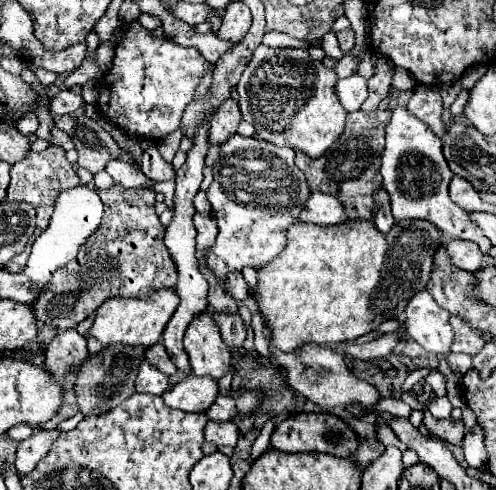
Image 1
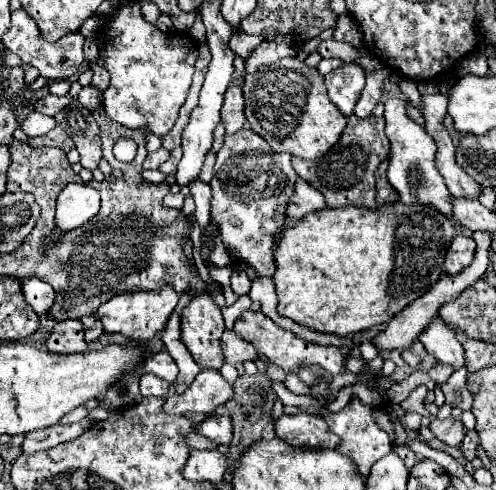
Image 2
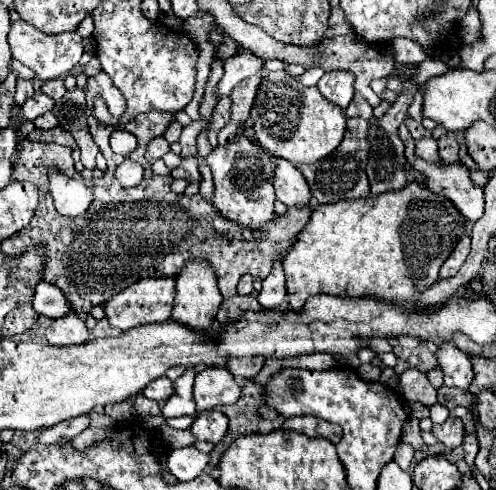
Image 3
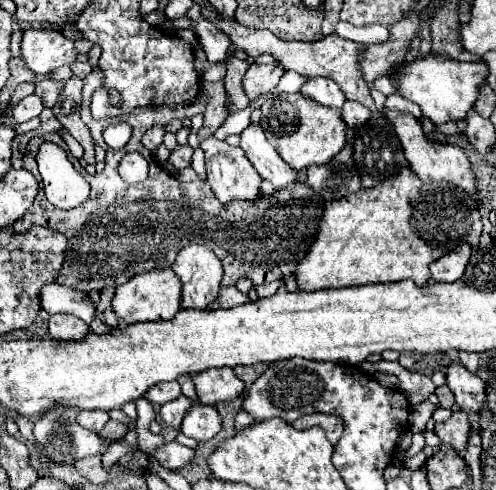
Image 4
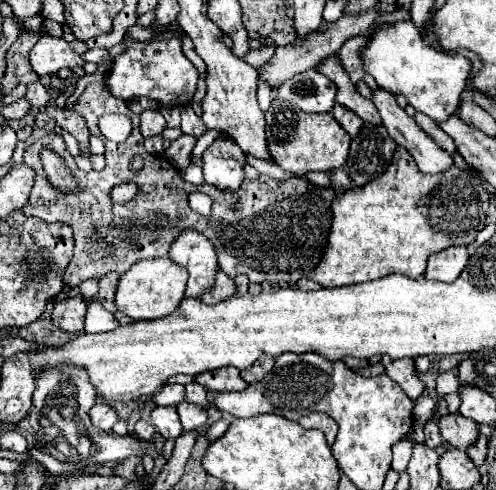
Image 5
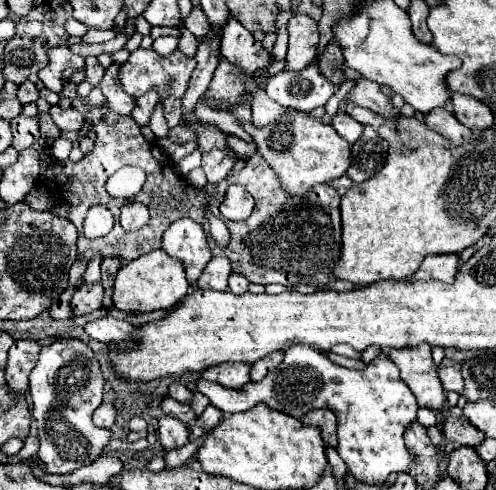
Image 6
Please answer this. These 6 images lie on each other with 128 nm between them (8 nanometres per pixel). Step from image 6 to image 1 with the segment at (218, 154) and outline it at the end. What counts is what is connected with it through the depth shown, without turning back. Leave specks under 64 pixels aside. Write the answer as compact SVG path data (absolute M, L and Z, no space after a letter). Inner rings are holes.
M234 134L224 146L220 146L220 158L214 164L214 182L210 184L206 194L218 222L218 236L214 246L204 254L204 260L212 274L220 280L230 272L242 270L244 266L260 268L260 264L266 264L266 260L272 260L272 256L280 254L286 244L288 228L298 222L300 210L310 196L310 186L306 184L302 170L294 164L292 148L280 148L272 142Z

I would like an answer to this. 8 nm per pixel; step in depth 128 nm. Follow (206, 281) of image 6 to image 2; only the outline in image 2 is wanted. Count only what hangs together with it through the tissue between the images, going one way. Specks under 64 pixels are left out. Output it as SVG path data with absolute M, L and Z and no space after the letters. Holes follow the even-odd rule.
M244 312L238 320L236 320L236 326L234 330L244 336L250 344L254 344L254 348L258 350L258 354L264 354L270 362L278 364L284 372L288 374L298 374L300 368L310 368L310 366L322 366L324 370L328 370L332 376L338 376L338 374L344 374L346 368L344 368L344 356L340 352L340 348L336 346L320 346L320 344L314 344L314 342L308 342L304 338L298 338L294 332L290 330L284 330L280 328L278 324L274 324L268 316L264 316L262 312Z

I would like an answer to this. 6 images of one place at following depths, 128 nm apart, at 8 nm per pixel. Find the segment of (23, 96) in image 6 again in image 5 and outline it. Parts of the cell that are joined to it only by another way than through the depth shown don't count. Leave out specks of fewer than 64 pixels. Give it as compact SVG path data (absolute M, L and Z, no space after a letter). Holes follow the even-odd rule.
M34 82L34 84L28 86L26 98L30 100L32 106L46 106L50 102L50 94L48 94L46 86L42 86L40 82Z

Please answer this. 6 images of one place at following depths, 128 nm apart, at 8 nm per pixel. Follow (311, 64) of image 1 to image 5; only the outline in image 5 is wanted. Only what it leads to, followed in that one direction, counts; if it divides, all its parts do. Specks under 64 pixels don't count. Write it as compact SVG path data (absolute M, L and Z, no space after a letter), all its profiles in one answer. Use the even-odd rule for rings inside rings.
M274 98L270 108L266 110L266 140L274 162L280 168L292 172L294 176L304 176L314 170L330 172L342 168L350 144L350 136L330 112L310 114L300 108L294 108L294 104L282 98Z

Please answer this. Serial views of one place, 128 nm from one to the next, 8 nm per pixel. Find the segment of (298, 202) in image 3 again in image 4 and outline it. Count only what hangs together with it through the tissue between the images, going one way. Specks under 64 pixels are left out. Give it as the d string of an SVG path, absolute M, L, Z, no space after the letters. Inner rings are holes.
M250 124L242 134L242 148L248 156L248 160L254 164L254 168L260 172L260 176L268 182L272 182L272 186L276 190L288 188L292 184L298 182L300 172L296 172L294 168L290 168L280 154L272 148L272 144L266 140L264 130L260 128L260 124Z

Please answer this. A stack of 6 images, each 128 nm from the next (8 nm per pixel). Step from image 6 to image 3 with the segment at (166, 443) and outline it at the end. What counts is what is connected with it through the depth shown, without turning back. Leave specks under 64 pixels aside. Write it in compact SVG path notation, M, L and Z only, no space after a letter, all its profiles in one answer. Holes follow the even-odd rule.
M188 368L176 382L174 382L174 394L168 398L168 402L162 408L162 414L166 418L178 418L186 414L196 414L196 404L192 398L192 384L194 384L196 372Z

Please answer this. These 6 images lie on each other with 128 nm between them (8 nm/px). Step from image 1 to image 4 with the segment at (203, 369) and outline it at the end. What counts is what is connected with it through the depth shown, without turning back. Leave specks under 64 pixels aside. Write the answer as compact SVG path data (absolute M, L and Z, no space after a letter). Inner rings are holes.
M188 244L180 250L172 270L182 282L182 310L206 310L218 298L222 264L212 250Z

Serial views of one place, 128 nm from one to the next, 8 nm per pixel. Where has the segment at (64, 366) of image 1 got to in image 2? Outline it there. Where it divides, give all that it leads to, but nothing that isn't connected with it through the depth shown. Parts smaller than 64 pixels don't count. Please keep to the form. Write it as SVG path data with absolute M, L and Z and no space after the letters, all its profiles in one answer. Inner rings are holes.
M80 320L56 322L50 338L46 340L46 348L54 354L86 352L88 344L84 340L84 326L80 324Z

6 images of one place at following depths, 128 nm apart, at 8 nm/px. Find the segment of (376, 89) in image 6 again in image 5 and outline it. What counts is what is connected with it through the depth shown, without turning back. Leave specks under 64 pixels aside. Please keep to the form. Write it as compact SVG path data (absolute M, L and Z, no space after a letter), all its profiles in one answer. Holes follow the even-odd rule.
M374 90L372 102L376 104L376 108L378 108L378 112L380 112L380 118L382 118L382 124L386 126L390 138L392 138L398 146L402 146L402 148L406 148L406 150L410 152L410 156L412 156L414 162L418 164L420 172L424 172L424 174L438 174L438 172L448 170L448 168L454 164L452 154L448 154L444 148L440 148L440 146L416 124L416 120L414 120L412 116L408 116L404 108L398 106L396 98L394 98L390 92Z

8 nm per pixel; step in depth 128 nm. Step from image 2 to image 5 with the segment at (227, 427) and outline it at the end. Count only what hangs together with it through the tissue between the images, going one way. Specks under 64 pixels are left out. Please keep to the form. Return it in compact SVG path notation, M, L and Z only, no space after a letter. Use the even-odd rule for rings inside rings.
M190 402L178 404L178 414L180 414L180 420L182 420L184 432L196 432L196 430L200 430L200 428L206 424L206 420L208 420L206 408L202 408L202 406L198 406L198 404L190 404Z

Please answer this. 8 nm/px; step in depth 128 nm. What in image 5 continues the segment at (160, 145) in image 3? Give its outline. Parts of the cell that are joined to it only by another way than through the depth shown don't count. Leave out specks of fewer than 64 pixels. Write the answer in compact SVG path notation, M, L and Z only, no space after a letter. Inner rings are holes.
M146 110L140 118L142 118L142 122L140 122L140 132L142 132L144 138L162 134L162 130L166 128L164 116L162 116L160 112L156 112L156 110Z

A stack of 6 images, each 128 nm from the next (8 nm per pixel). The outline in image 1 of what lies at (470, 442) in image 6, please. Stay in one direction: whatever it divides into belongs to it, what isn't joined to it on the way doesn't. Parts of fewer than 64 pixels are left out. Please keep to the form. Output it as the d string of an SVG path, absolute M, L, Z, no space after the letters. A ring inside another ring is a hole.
M428 410L424 412L424 426L428 428L432 438L438 438L450 444L462 444L466 434L466 426L462 424L462 420L454 420L454 418L436 420Z

